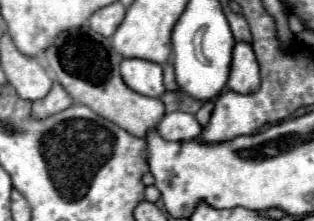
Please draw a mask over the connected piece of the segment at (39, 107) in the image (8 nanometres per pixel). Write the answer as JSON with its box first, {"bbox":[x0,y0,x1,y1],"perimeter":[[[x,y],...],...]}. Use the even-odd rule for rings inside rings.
{"bbox":[32,84,74,118],"perimeter":[[[54,84],[46,98],[32,104],[32,118],[48,118],[60,110],[66,110],[70,104],[74,104],[74,100],[68,96],[68,92],[60,84]]]}

